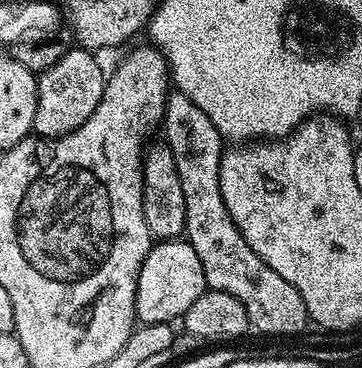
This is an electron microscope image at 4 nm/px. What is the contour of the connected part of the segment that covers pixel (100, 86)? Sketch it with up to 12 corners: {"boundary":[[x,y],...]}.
{"boundary":[[72,46],[39,73],[35,135],[78,130],[102,102],[106,72]]}

